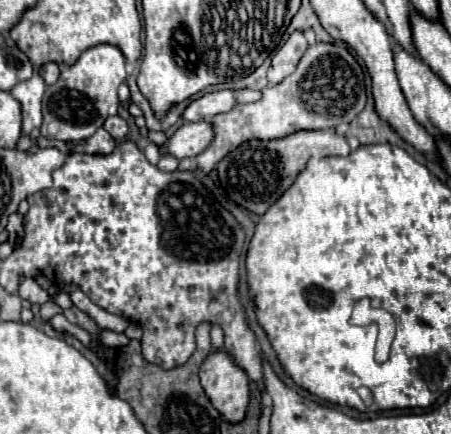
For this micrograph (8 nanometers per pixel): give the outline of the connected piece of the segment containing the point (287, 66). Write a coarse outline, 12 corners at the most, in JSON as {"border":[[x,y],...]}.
{"border":[[299,31],[275,53],[269,83],[277,85],[295,71],[307,39]]}

